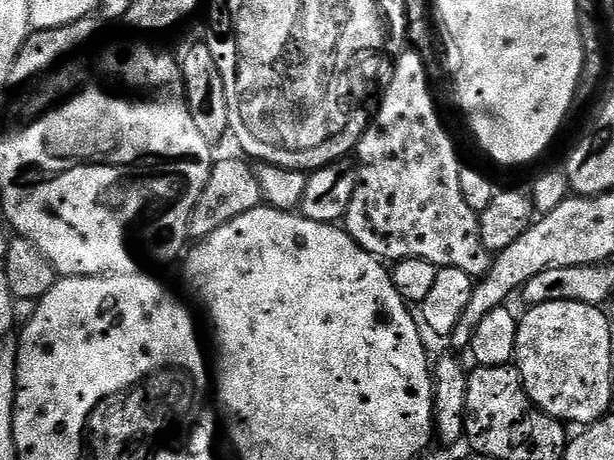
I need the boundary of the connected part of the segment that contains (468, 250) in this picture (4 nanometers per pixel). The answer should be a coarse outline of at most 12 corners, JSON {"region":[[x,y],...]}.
{"region":[[415,49],[354,148],[342,223],[381,261],[492,268]]}

